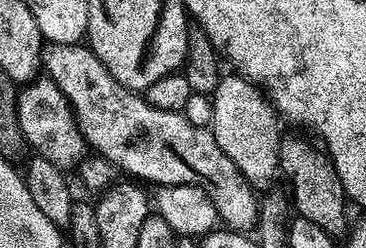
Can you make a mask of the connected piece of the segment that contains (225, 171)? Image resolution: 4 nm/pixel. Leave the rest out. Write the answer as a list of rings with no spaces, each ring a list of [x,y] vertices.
[[[48,44],[41,58],[42,68],[46,76],[50,77],[53,83],[67,97],[71,104],[71,112],[75,115],[75,122],[79,124],[79,130],[83,132],[84,142],[91,145],[98,156],[111,162],[113,166],[124,169],[126,176],[131,179],[138,179],[140,182],[156,181],[156,186],[167,185],[196,185],[208,193],[209,199],[213,201],[219,213],[219,220],[226,228],[236,231],[251,231],[256,228],[261,216],[261,204],[257,198],[256,190],[241,175],[237,163],[217,147],[217,139],[211,134],[210,128],[195,126],[184,117],[183,113],[173,111],[161,111],[153,107],[146,99],[146,96],[127,89],[97,59],[97,55],[86,44],[77,45],[53,45]]]

